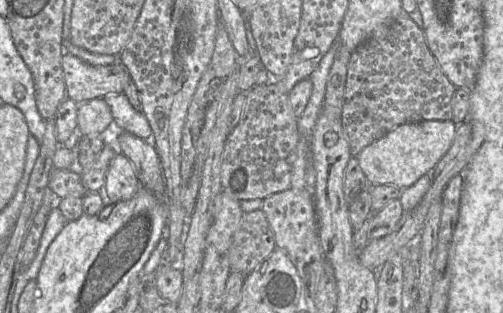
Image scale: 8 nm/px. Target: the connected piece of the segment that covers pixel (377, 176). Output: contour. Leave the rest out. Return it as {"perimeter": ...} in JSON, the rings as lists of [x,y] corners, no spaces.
{"perimeter":[[[426,120],[400,125],[364,148],[357,156],[369,185],[395,185],[400,189],[413,185],[423,175],[430,173],[452,146],[458,125],[453,120]]]}

